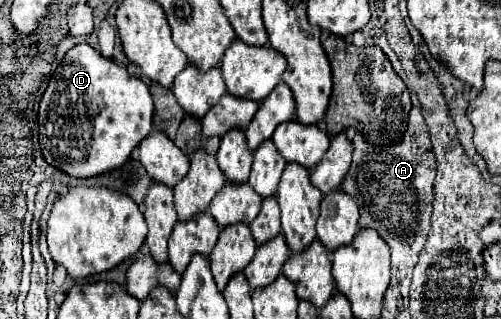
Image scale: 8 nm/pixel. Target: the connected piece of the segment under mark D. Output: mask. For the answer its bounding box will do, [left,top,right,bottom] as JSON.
[38,44,152,178]

